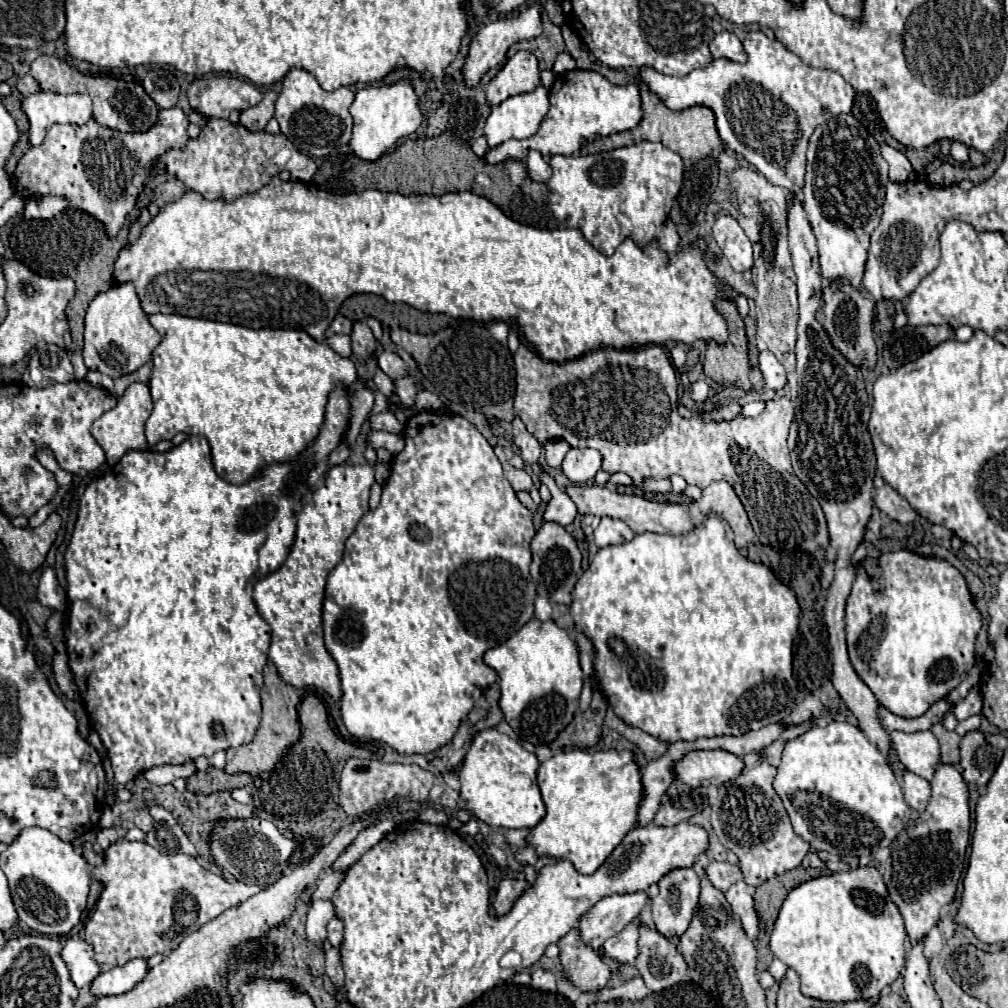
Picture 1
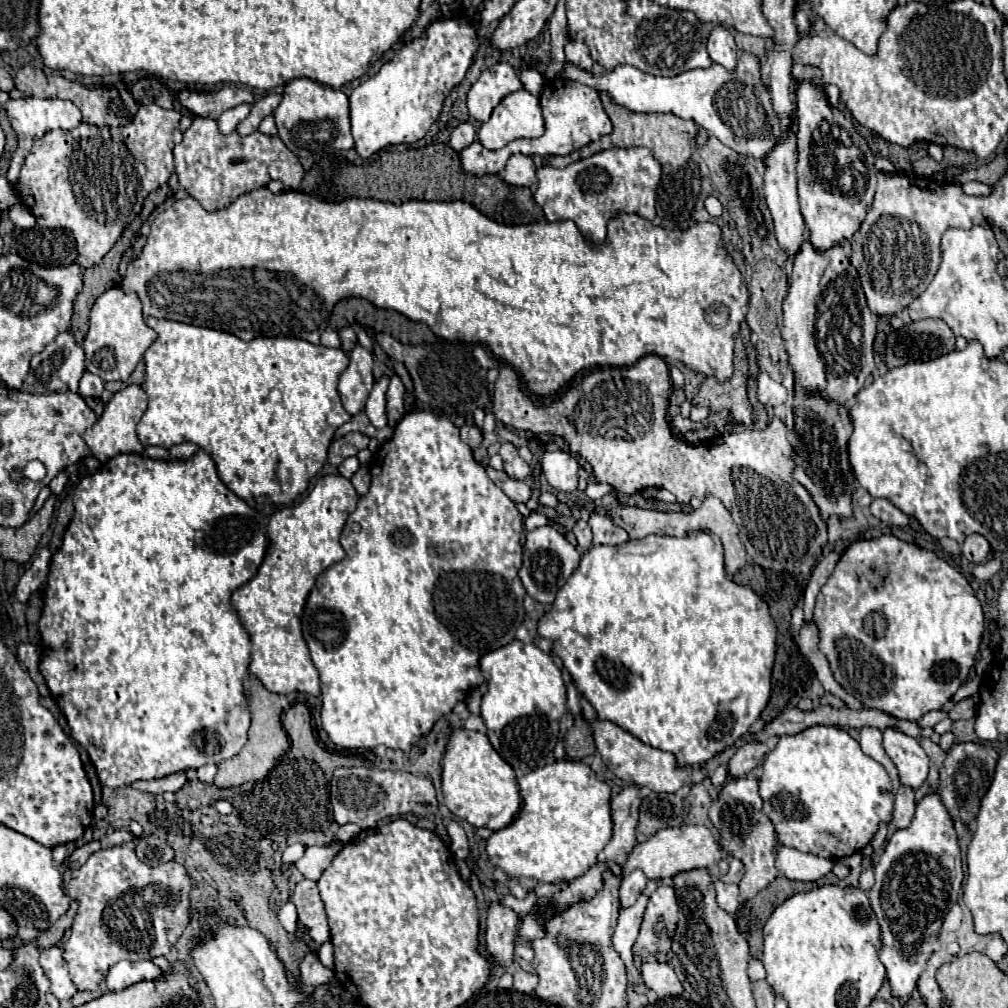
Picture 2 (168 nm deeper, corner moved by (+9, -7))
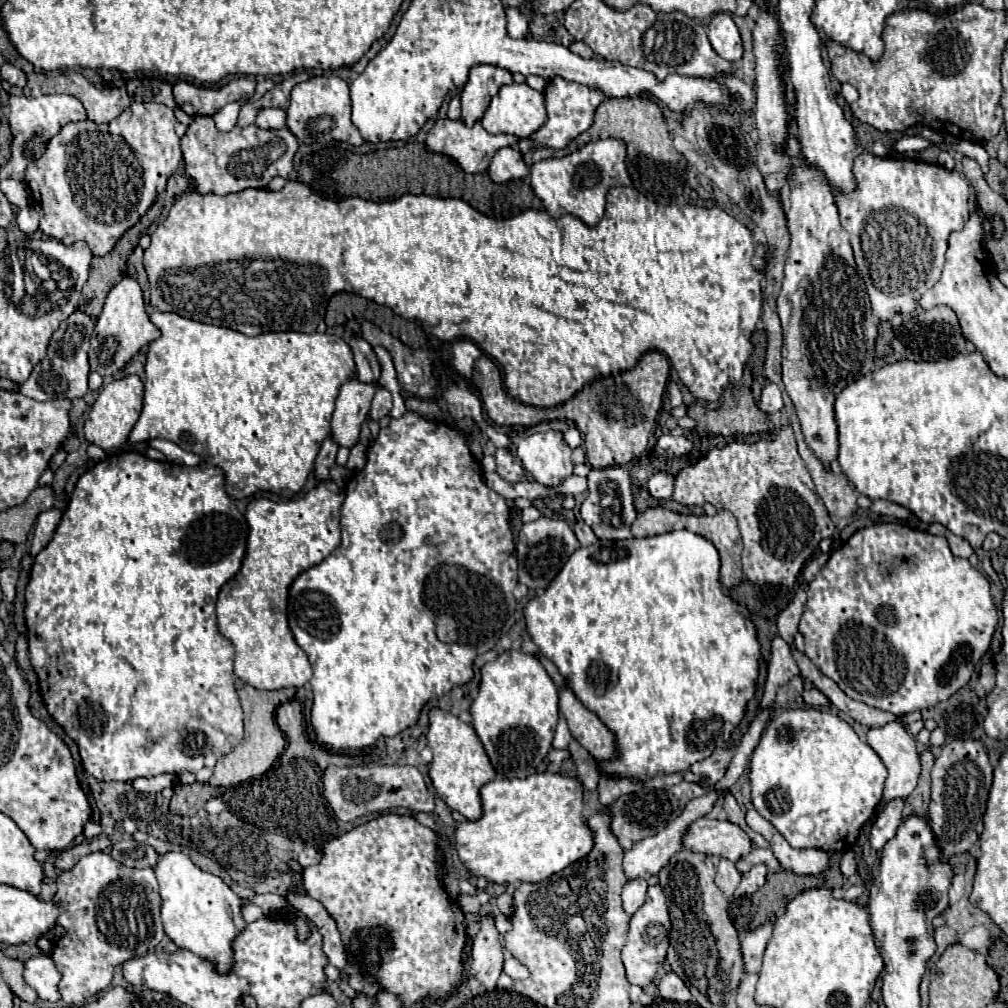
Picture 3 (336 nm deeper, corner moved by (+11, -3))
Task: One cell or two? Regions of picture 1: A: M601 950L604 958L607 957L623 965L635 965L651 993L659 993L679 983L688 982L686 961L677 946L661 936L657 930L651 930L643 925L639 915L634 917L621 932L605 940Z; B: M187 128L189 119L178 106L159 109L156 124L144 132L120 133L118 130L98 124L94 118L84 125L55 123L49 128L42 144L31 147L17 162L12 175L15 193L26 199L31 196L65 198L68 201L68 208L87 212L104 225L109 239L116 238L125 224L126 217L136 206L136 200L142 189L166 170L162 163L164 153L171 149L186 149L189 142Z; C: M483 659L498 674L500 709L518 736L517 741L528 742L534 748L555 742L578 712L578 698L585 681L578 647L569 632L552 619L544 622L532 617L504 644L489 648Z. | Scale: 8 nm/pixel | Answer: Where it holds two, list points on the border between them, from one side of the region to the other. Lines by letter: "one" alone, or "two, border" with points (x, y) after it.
A: two, border (643, 925), (638, 929), (638, 952), (634, 960), (635, 964)
B: one
C: one

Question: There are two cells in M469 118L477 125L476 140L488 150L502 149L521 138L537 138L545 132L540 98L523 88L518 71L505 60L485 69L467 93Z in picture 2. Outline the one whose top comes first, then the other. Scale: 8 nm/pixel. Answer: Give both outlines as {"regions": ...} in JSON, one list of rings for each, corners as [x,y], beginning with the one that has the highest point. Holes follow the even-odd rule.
{"regions":[[[[505,60],[485,69],[467,93],[467,107],[472,123],[482,124],[507,95],[523,88],[518,71]]],[[[524,88],[507,95],[505,99],[499,102],[499,105],[493,109],[491,118],[477,125],[478,133],[476,140],[479,141],[488,150],[502,149],[507,143],[521,138],[537,138],[545,132],[544,119],[542,117],[542,107],[540,98],[535,97]]]]}

